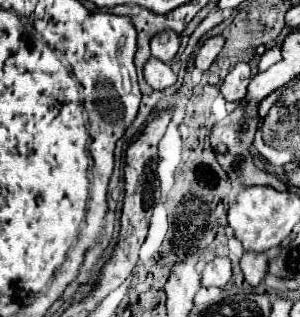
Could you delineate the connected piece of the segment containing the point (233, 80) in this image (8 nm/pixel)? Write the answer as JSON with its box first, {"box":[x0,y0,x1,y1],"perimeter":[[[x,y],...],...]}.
{"box":[220,62,252,102],"perimeter":[[[246,62],[236,64],[236,66],[230,70],[230,74],[224,78],[222,86],[220,86],[222,96],[224,96],[228,102],[236,102],[236,100],[244,98],[246,86],[248,86],[248,82],[250,82],[250,76],[252,76],[250,64],[246,64]]]}

